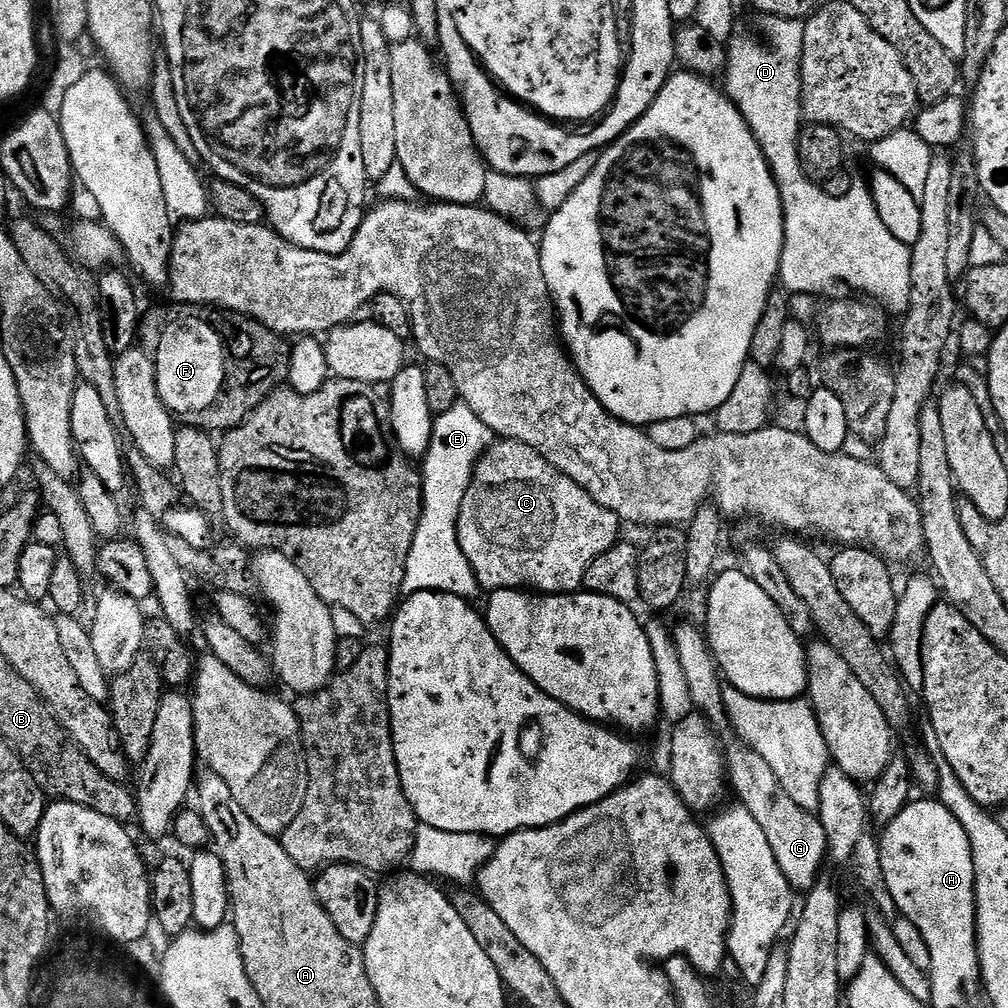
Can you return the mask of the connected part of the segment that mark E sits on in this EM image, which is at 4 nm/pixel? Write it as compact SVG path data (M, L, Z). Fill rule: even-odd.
M462 402L433 419L430 446L422 458L424 501L418 530L414 534L414 546L410 558L406 558L405 593L445 592L469 602L481 595L478 578L458 540L458 518L476 464L493 443L494 434L486 422L482 422L482 418Z

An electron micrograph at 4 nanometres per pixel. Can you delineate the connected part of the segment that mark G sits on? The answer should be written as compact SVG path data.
M732 738L728 748L722 752L726 765L726 780L736 791L735 799L744 805L750 814L762 826L767 840L770 842L770 850L774 850L774 858L778 861L779 869L786 875L793 891L807 892L816 886L822 866L829 859L828 835L822 826L819 815L815 812L802 810L786 790L778 782L778 774L770 770L766 760L754 749L748 747L743 740Z

